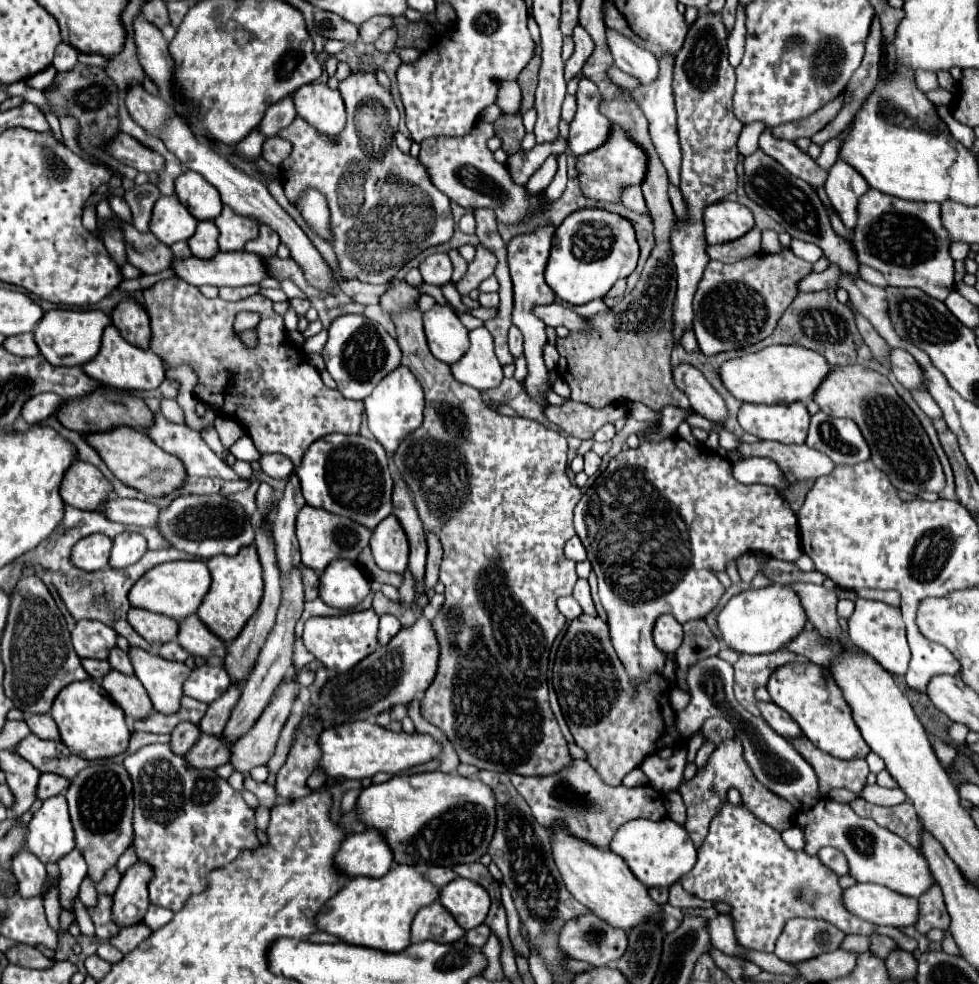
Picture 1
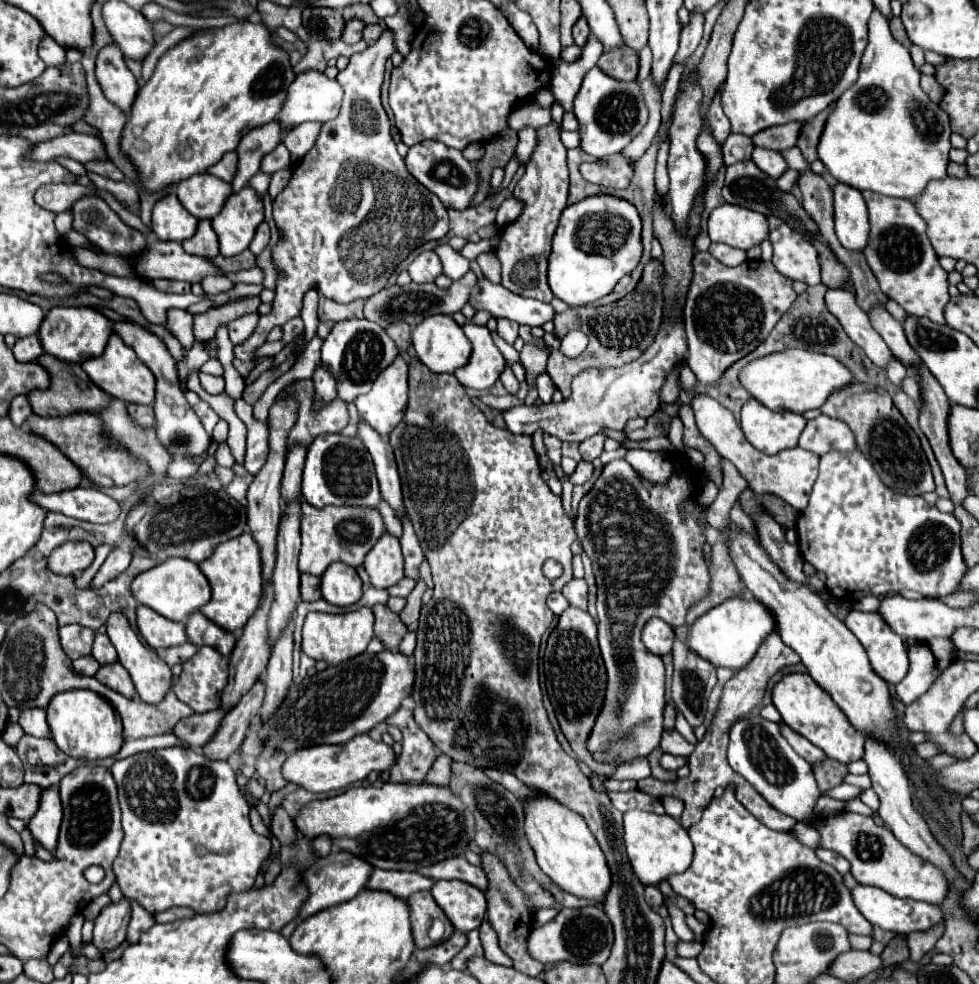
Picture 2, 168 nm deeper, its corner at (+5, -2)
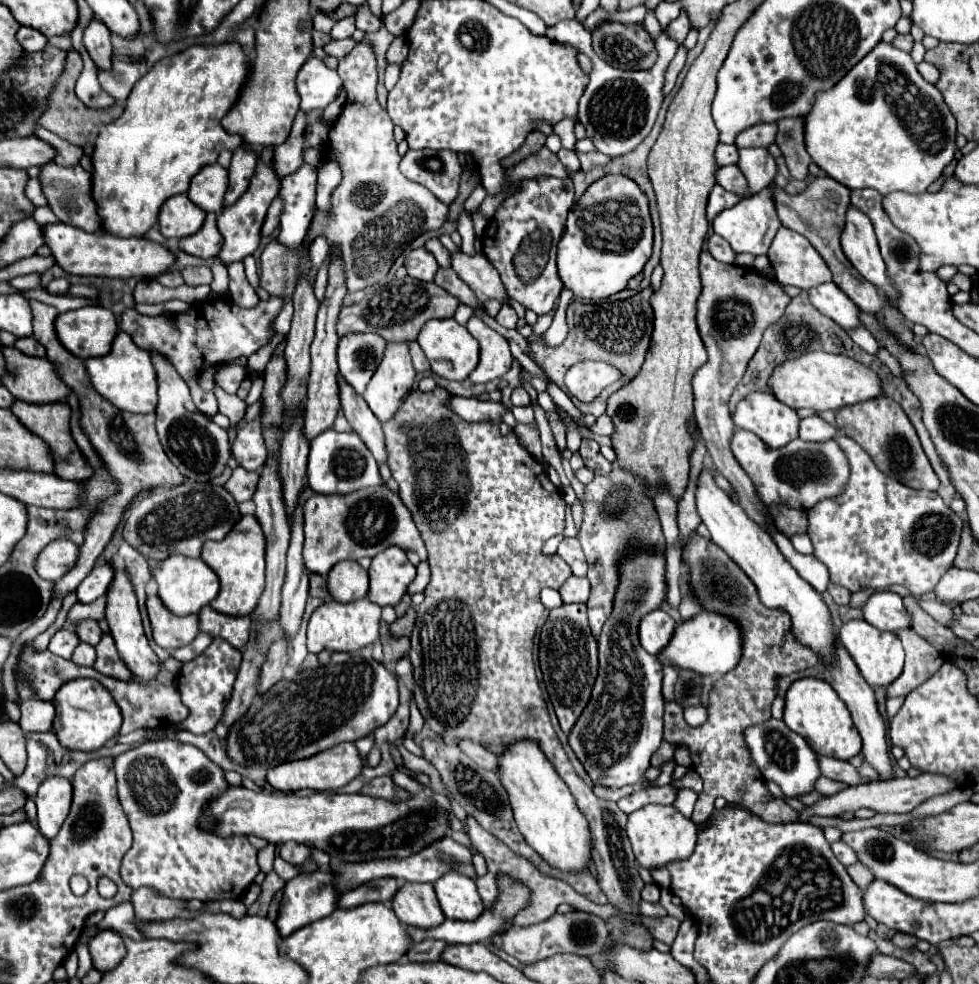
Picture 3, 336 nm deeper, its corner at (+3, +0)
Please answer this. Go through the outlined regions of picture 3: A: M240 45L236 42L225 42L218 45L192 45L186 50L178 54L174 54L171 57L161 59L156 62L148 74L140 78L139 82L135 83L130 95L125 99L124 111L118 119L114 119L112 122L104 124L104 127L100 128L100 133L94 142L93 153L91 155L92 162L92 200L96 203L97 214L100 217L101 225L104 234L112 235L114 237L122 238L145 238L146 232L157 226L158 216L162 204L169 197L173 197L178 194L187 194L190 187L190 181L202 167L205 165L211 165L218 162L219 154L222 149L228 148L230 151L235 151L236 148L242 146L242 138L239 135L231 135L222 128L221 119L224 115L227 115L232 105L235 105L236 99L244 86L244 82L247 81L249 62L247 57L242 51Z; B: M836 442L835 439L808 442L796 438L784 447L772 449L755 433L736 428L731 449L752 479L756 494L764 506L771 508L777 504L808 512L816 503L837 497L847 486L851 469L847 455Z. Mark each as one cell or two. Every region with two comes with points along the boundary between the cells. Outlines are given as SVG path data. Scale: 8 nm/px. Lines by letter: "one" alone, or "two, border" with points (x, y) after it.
A: one
B: one

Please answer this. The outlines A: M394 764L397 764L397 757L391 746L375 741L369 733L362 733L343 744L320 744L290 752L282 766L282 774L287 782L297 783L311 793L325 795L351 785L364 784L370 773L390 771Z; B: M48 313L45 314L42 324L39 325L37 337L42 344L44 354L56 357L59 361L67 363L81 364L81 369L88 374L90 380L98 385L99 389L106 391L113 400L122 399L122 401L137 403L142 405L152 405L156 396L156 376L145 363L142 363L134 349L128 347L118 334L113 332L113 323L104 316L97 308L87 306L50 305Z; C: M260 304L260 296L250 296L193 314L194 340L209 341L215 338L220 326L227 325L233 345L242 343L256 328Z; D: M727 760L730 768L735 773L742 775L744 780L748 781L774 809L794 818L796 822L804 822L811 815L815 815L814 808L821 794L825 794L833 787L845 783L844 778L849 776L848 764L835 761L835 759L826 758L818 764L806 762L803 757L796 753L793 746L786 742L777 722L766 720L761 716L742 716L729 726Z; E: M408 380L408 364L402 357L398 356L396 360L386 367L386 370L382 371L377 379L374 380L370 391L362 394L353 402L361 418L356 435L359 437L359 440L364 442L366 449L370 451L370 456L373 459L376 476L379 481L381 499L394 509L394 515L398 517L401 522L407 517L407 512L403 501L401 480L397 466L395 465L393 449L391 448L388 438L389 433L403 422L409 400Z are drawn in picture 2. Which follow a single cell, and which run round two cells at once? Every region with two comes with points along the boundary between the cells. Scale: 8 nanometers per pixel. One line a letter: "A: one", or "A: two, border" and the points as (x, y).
A: one
B: two, border (113, 332), (107, 338), (102, 352), (97, 356), (86, 359), (81, 364)
C: two, border (256, 312), (242, 314), (226, 324)
D: two, border (811, 764), (814, 780), (821, 793)
E: two, border (360, 419), (374, 430), (387, 439)

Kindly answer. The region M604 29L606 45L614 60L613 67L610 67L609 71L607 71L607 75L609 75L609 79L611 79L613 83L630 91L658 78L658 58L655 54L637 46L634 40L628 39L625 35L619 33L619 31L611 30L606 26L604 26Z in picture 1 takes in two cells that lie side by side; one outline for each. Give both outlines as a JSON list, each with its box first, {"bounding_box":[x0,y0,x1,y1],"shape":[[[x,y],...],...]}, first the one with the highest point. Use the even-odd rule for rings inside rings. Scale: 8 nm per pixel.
[{"bounding_box":[604,26,658,85],"shape":[[[604,26],[606,45],[614,65],[624,73],[636,77],[642,85],[658,78],[658,58],[647,49],[642,49],[619,31]]]},{"bounding_box":[607,65,642,91],"shape":[[[613,65],[613,67],[610,67],[607,73],[607,75],[609,75],[609,79],[611,79],[613,83],[615,83],[616,85],[620,85],[625,89],[628,89],[628,91],[642,86],[642,84],[638,79],[636,79],[636,77],[632,77],[631,75],[624,73],[615,65]]]}]

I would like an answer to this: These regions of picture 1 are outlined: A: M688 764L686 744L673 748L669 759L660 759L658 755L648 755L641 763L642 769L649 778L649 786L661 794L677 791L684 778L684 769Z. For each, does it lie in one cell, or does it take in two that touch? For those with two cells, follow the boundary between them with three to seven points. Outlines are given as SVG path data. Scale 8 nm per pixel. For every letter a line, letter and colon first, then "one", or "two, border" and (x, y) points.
A: one

